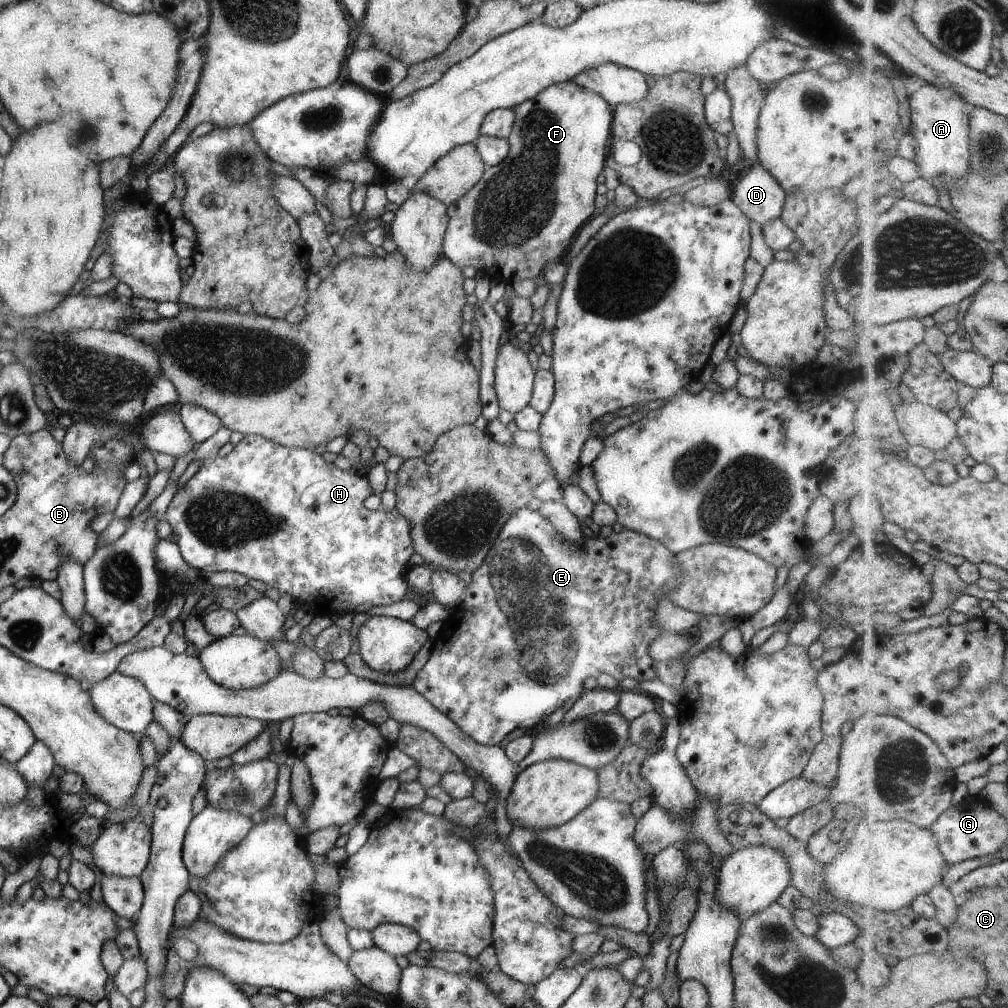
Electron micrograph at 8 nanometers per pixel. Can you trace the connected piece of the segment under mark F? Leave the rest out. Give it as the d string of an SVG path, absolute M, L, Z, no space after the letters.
M560 81L554 84L549 84L543 88L541 92L535 94L532 98L523 100L520 104L513 106L513 114L515 114L515 121L511 126L511 131L506 137L507 144L509 144L507 155L503 161L491 167L485 167L483 174L479 176L479 180L467 190L463 192L463 196L459 196L457 200L453 200L447 206L446 216L446 230L441 244L442 255L445 256L452 264L455 264L459 269L464 266L471 266L476 273L483 274L489 280L497 280L505 284L519 282L519 280L535 278L545 264L549 264L551 260L558 260L559 256L563 256L565 250L571 244L571 238L575 236L575 231L581 229L587 222L587 218L593 214L594 198L596 196L596 178L601 173L604 167L604 161L608 151L609 132L611 132L611 108L605 103L601 96L597 96L589 90L580 88L572 82Z

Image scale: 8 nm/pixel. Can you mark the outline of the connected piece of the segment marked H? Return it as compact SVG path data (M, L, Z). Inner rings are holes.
M245 435L244 438L238 443L233 446L233 450L229 452L229 454L225 454L224 456L217 456L214 460L211 460L208 462L205 462L189 480L187 480L183 487L175 492L173 494L173 498L171 498L169 505L167 506L163 520L167 522L167 525L171 528L173 534L177 537L177 541L175 544L177 544L177 547L179 548L179 553L181 553L181 557L183 558L183 561L187 563L187 566L193 567L194 569L197 569L199 571L202 571L204 574L211 574L211 573L217 573L219 571L230 571L233 573L241 574L241 576L245 576L247 579L253 579L258 580L259 582L263 582L267 587L275 588L279 592L279 594L285 593L291 596L293 603L296 603L299 605L299 608L302 608L307 614L310 614L312 616L319 616L319 617L329 617L335 615L335 614L341 614L347 613L347 610L351 610L350 612L355 614L356 612L359 612L360 607L369 605L373 606L385 606L385 605L391 605L398 601L405 601L405 600L412 600L418 603L420 605L424 601L428 599L428 593L422 596L422 594L415 594L409 586L407 586L407 582L405 582L405 574L407 574L408 570L411 568L411 564L409 564L410 557L413 553L413 544L411 543L411 526L399 512L396 512L396 509L393 508L393 510L383 510L379 512L377 509L375 511L369 511L366 510L363 506L363 501L365 498L367 498L369 495L373 494L373 490L371 490L371 486L369 486L369 482L367 481L366 474L359 474L359 472L356 472L352 469L349 470L339 470L339 468L336 468L333 463L325 462L321 455L319 454L313 454L311 450L308 449L299 449L299 448L287 448L287 447L281 447L279 444L275 444L271 442L271 440L263 439L263 436L258 435Z

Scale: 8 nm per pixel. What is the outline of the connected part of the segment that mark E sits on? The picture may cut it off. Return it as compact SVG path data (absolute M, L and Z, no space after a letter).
M526 508L513 510L503 526L499 528L495 541L491 544L487 555L482 564L471 573L471 582L467 584L462 595L462 602L453 609L449 618L442 622L438 636L435 637L431 646L427 662L415 674L412 688L425 701L427 701L437 712L441 712L445 718L451 720L463 736L473 740L481 746L493 747L499 746L507 734L515 729L533 728L537 724L542 725L545 719L554 710L561 707L567 698L579 698L585 691L581 682L587 677L594 679L601 672L612 676L616 681L621 678L632 678L633 680L654 680L655 670L651 668L654 662L647 656L647 644L655 640L655 636L664 634L661 628L652 626L655 607L661 598L667 599L667 594L679 584L679 566L675 564L675 555L667 550L663 544L657 540L651 540L647 536L638 534L631 530L621 529L620 532L611 532L609 536L593 536L593 538L583 538L577 546L571 542L565 542L559 538L551 524L541 518L537 511L531 511Z

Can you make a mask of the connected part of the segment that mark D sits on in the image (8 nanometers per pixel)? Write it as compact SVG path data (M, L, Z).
M759 164L743 173L734 182L731 192L733 204L747 220L753 220L759 226L781 214L785 194Z

